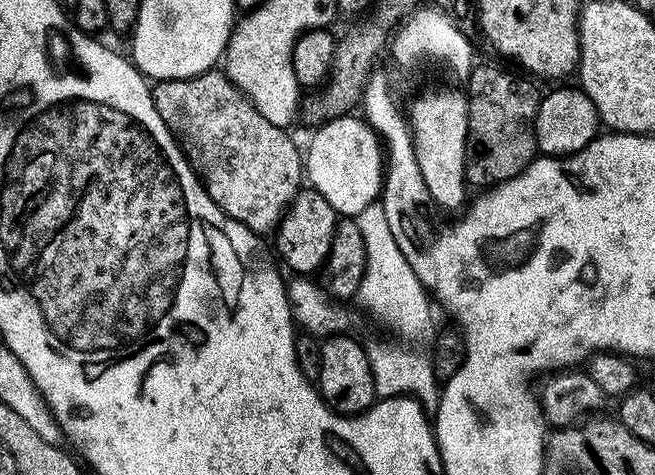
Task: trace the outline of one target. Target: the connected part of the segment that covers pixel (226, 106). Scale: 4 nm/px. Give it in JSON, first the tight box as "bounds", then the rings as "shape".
{"bounds":[152,71,302,234],"shape":[[[223,71],[203,72],[181,80],[161,80],[152,88],[154,106],[166,122],[170,134],[180,145],[188,165],[200,178],[210,198],[230,218],[242,222],[257,234],[271,233],[279,225],[288,205],[302,187],[302,152],[283,128],[266,122],[262,114],[237,88]]]}

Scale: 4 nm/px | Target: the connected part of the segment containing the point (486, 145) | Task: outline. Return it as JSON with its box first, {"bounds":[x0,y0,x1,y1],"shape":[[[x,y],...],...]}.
{"bounds":[464,63,542,190],"shape":[[[477,63],[466,76],[468,141],[464,178],[469,185],[477,184],[477,189],[480,190],[487,190],[514,178],[522,170],[526,170],[526,166],[538,155],[535,114],[542,96],[540,92],[536,93],[536,88],[532,85],[535,83],[531,79],[512,72],[495,68],[492,64]]]}

